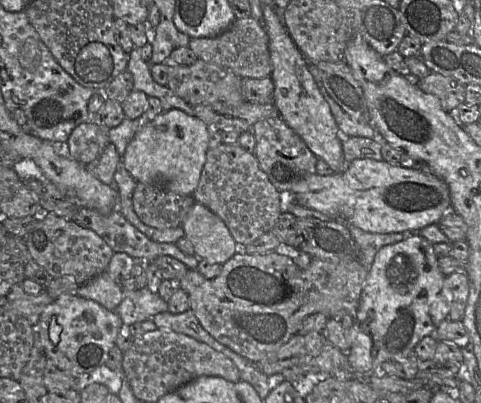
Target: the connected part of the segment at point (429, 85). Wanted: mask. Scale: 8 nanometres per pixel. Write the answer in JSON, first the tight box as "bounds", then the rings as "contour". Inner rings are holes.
{"bounds":[416,72,465,113],"contour":[[[431,72],[416,83],[424,92],[436,95],[443,108],[450,113],[465,102],[465,85],[451,77]]]}

